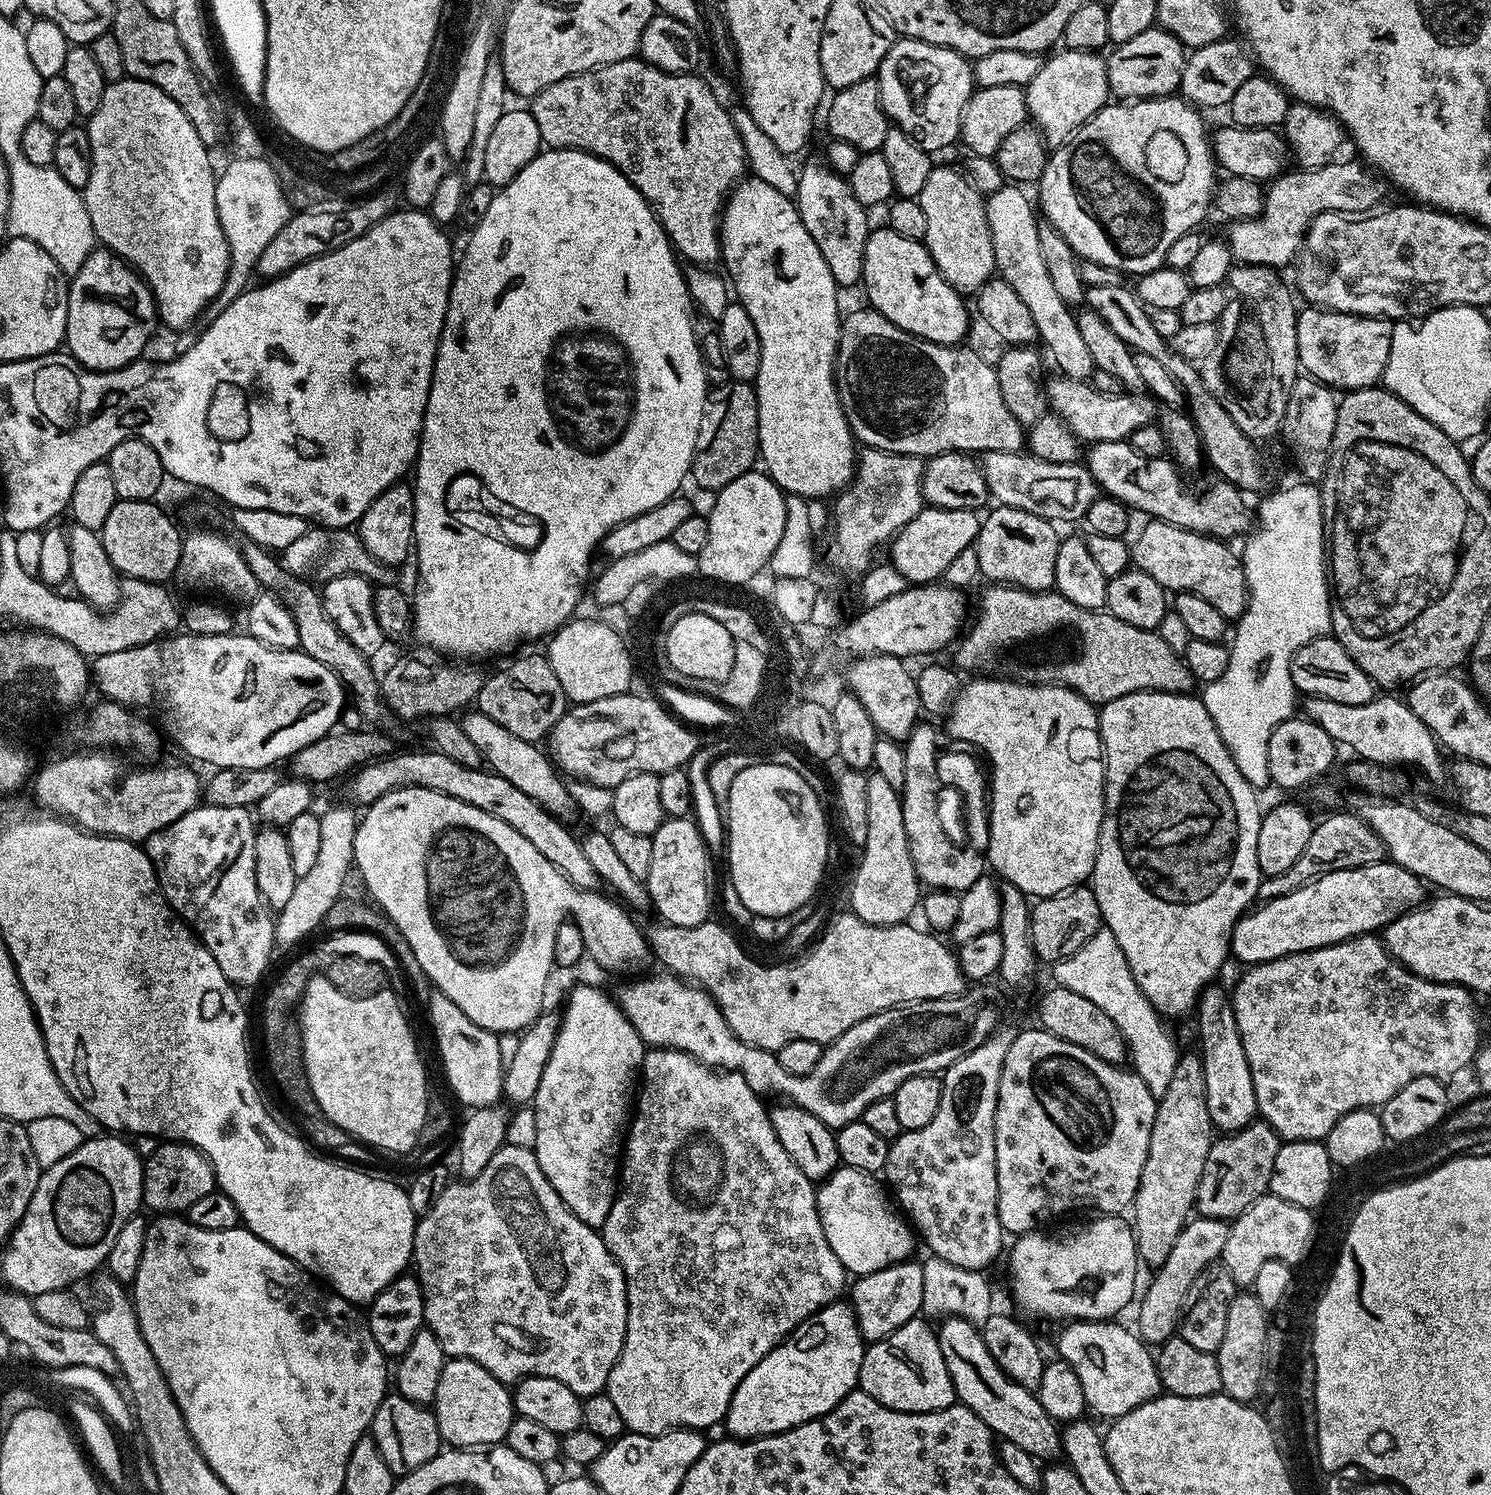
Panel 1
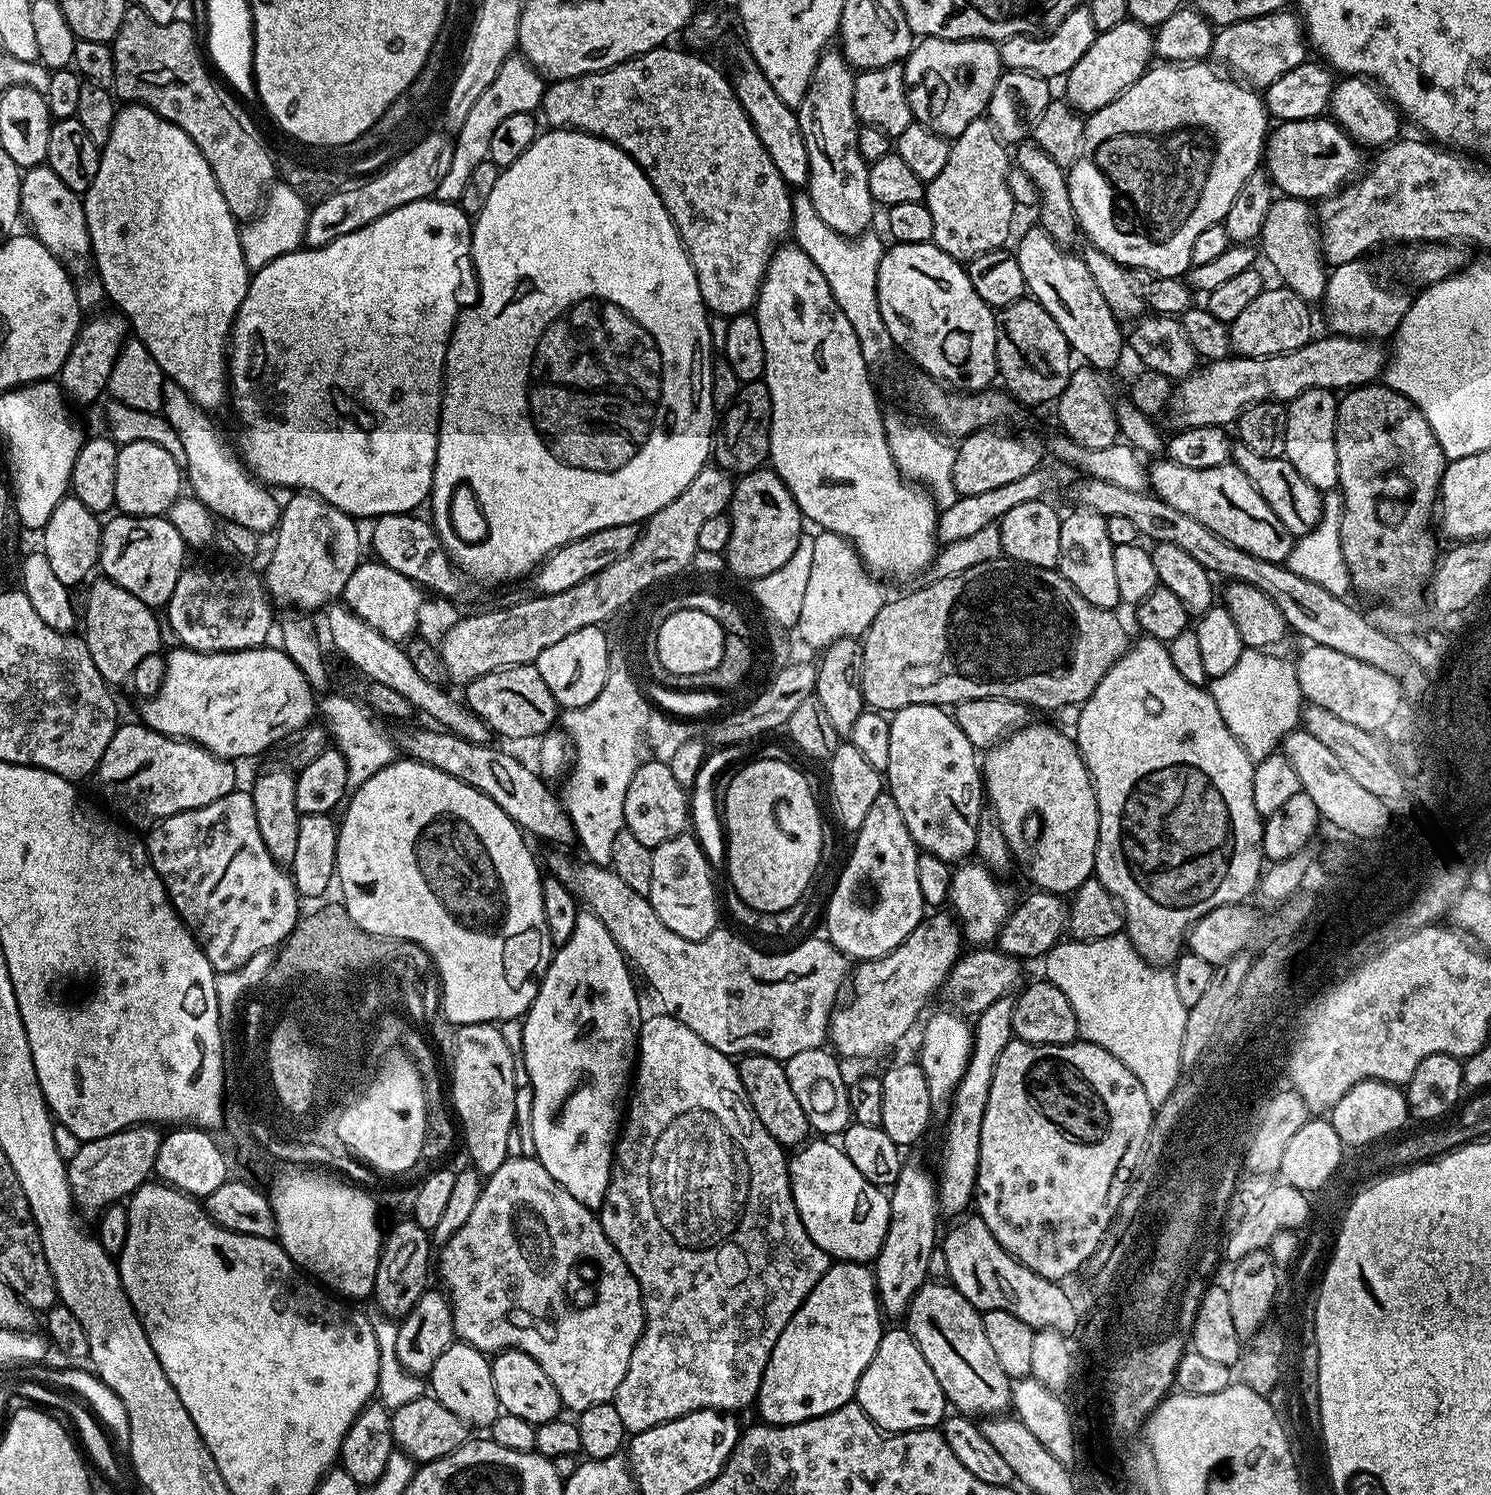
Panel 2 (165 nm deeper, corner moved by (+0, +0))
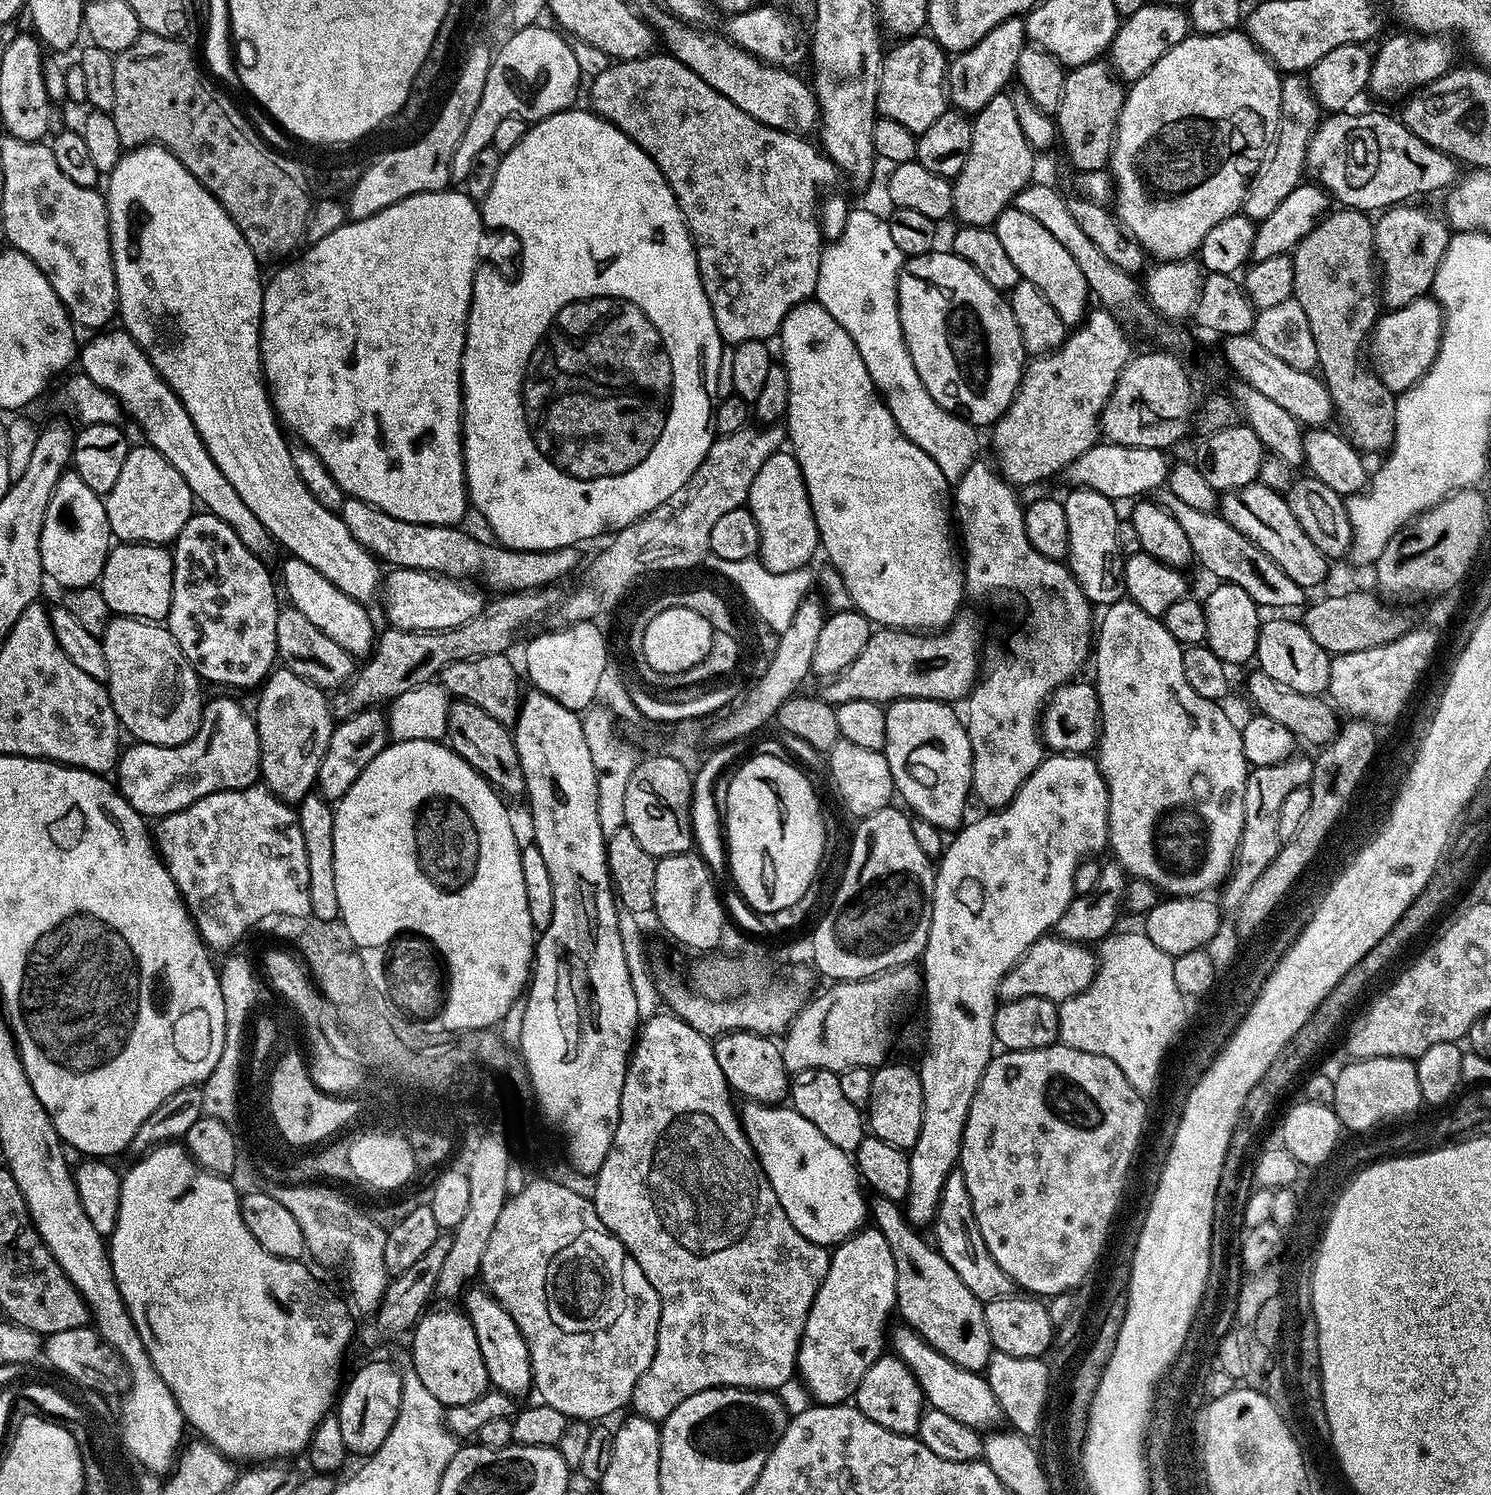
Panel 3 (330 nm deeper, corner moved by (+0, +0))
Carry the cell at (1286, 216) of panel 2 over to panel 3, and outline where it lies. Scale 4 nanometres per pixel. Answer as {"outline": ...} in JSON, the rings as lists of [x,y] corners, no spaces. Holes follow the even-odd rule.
{"outline":[[[1343,206],[1329,211],[1328,215],[1314,226],[1314,230],[1310,230],[1310,234],[1306,234],[1306,238],[1302,238],[1291,253],[1292,265],[1294,266],[1294,290],[1292,295],[1294,299],[1302,306],[1302,310],[1306,314],[1306,322],[1310,322],[1310,334],[1314,334],[1314,346],[1318,346],[1318,365],[1319,371],[1322,373],[1322,379],[1325,386],[1328,387],[1328,393],[1332,399],[1332,407],[1335,415],[1340,416],[1339,427],[1342,429],[1343,435],[1349,444],[1353,444],[1361,453],[1380,452],[1391,449],[1393,439],[1396,435],[1396,396],[1390,390],[1386,390],[1383,382],[1376,377],[1375,371],[1369,370],[1367,367],[1360,368],[1360,351],[1365,351],[1366,341],[1369,339],[1370,333],[1376,326],[1377,320],[1382,315],[1382,280],[1378,275],[1378,261],[1376,259],[1376,244],[1374,243],[1374,224],[1370,219],[1369,213],[1360,212],[1357,208],[1345,208]]]}

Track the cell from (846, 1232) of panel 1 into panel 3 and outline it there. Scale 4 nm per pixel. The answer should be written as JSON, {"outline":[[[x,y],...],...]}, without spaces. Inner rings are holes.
{"outline":[[[751,1102],[743,1106],[745,1108],[741,1107],[738,1112],[740,1126],[770,1186],[774,1186],[774,1194],[778,1194],[786,1218],[790,1218],[802,1238],[815,1244],[835,1246],[865,1227],[870,1208],[866,1196],[864,1200],[865,1189],[849,1153],[838,1150],[834,1142],[829,1142],[814,1127],[814,1122],[806,1122],[791,1106]]]}

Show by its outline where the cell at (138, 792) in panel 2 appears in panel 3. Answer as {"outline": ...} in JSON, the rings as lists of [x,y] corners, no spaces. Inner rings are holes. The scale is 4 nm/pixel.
{"outline":[[[220,696],[217,700],[209,699],[200,716],[200,728],[184,744],[178,746],[154,746],[153,744],[131,745],[119,753],[118,767],[114,776],[118,781],[118,791],[130,802],[135,812],[145,818],[169,816],[202,798],[215,792],[229,792],[239,788],[248,788],[260,780],[260,743],[256,721],[236,700]]]}

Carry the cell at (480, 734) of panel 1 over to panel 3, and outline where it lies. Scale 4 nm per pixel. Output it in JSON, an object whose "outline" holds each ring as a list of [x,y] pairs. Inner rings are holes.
{"outline":[[[293,555],[287,559],[280,568],[280,576],[278,572],[283,595],[284,592],[288,595],[287,603],[297,608],[314,626],[318,626],[326,638],[338,642],[338,646],[342,646],[342,650],[346,650],[352,657],[367,657],[378,639],[378,628],[372,625],[372,616],[364,609],[367,607],[361,601],[350,598],[350,594],[342,594],[342,590],[338,590],[338,586],[334,586],[326,574],[318,574],[310,562],[302,562]]]}

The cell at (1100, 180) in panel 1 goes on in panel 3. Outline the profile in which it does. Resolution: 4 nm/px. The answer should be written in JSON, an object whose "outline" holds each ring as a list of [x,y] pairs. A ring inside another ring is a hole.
{"outline":[[[1233,30],[1201,36],[1190,34],[1178,46],[1166,50],[1142,78],[1131,81],[1124,97],[1124,105],[1118,114],[1116,137],[1112,143],[1112,156],[1108,160],[1108,168],[1114,185],[1114,211],[1126,230],[1138,238],[1149,257],[1157,256],[1160,262],[1171,262],[1191,257],[1199,253],[1202,238],[1206,238],[1206,230],[1210,226],[1218,226],[1222,218],[1237,215],[1244,207],[1244,196],[1248,192],[1248,181],[1255,176],[1260,168],[1260,161],[1267,157],[1271,147],[1276,142],[1276,131],[1280,125],[1280,82],[1282,76],[1275,64],[1260,51],[1257,44],[1249,38],[1247,31]]]}

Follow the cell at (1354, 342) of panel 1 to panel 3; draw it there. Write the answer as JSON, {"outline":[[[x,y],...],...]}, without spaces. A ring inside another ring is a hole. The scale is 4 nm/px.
{"outline":[[[1415,203],[1397,204],[1379,213],[1374,224],[1374,243],[1379,271],[1382,273],[1382,300],[1389,309],[1401,308],[1425,295],[1446,254],[1450,229],[1439,215],[1415,208]]]}

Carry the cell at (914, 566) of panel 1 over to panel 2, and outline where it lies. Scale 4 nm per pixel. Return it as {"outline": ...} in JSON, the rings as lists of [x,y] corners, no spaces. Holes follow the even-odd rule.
{"outline":[[[1044,462],[1039,468],[1035,468],[1026,478],[1018,478],[1018,482],[1010,482],[1006,486],[998,486],[998,490],[986,490],[986,494],[974,494],[973,496],[960,496],[954,502],[954,506],[943,509],[939,513],[936,525],[936,535],[945,545],[958,542],[959,539],[969,538],[982,530],[984,526],[990,526],[1002,519],[1014,506],[1022,506],[1022,502],[1030,502],[1047,497],[1047,492],[1052,492],[1056,487],[1064,488],[1072,479],[1077,479],[1078,472],[1069,464],[1059,462]]]}

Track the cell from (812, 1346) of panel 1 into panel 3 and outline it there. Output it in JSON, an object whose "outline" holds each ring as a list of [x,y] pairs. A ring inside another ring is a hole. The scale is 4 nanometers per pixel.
{"outline":[[[865,1226],[831,1249],[826,1278],[822,1278],[822,1286],[818,1286],[818,1294],[814,1294],[798,1346],[798,1376],[816,1404],[842,1404],[855,1397],[856,1388],[866,1370],[870,1370],[870,1366],[885,1351],[888,1319],[895,1312],[896,1271],[894,1254],[890,1254],[890,1242],[886,1242],[879,1228]]]}

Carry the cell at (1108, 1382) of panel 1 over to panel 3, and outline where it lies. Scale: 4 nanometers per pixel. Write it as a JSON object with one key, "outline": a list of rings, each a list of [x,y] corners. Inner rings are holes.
{"outline":[[[957,1166],[946,1178],[946,1186],[942,1186],[942,1198],[936,1207],[935,1247],[954,1266],[954,1274],[966,1282],[966,1286],[981,1302],[997,1300],[999,1296],[1011,1296],[1014,1292],[1012,1279],[990,1258],[990,1250],[986,1250],[986,1242],[982,1242],[982,1234],[974,1223],[974,1206],[970,1202],[970,1190],[966,1190],[966,1182],[962,1170]]]}

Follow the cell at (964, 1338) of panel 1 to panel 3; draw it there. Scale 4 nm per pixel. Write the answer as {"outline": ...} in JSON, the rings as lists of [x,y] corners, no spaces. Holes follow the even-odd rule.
{"outline":[[[873,1195],[870,1216],[875,1227],[890,1242],[896,1271],[896,1312],[903,1323],[913,1328],[938,1354],[950,1358],[958,1366],[971,1372],[983,1373],[994,1351],[990,1330],[986,1330],[984,1304],[969,1290],[966,1282],[954,1274],[954,1266],[946,1262],[943,1254],[919,1236],[908,1221],[905,1209],[890,1198]]]}

